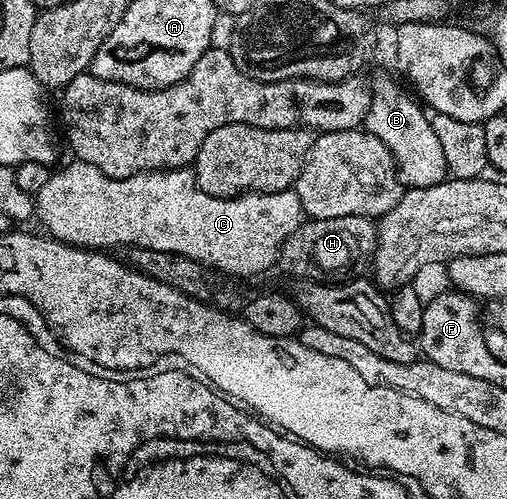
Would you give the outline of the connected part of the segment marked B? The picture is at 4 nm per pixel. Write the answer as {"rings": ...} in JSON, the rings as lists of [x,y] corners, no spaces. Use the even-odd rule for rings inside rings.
{"rings":[[[380,78],[374,82],[372,103],[362,126],[368,133],[378,136],[382,144],[386,144],[395,163],[396,173],[405,187],[433,186],[449,177],[446,156],[442,153],[442,144],[438,136],[434,136],[432,120],[425,107],[403,85],[401,86],[392,78]]]}

